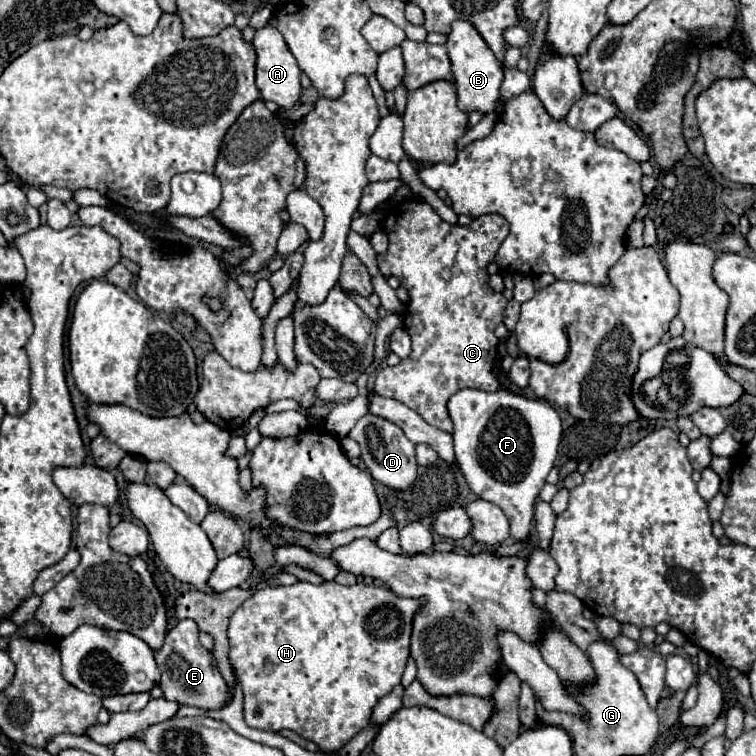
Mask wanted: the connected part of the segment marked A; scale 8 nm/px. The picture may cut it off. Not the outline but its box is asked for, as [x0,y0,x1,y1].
[252,26,302,108]

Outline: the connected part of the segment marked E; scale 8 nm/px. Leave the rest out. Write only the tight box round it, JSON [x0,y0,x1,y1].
[156,620,230,710]

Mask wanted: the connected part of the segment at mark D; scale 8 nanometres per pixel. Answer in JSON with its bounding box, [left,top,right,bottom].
[348,414,418,490]

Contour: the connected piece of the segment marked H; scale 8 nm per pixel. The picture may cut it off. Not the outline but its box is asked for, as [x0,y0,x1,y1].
[228,582,424,752]

